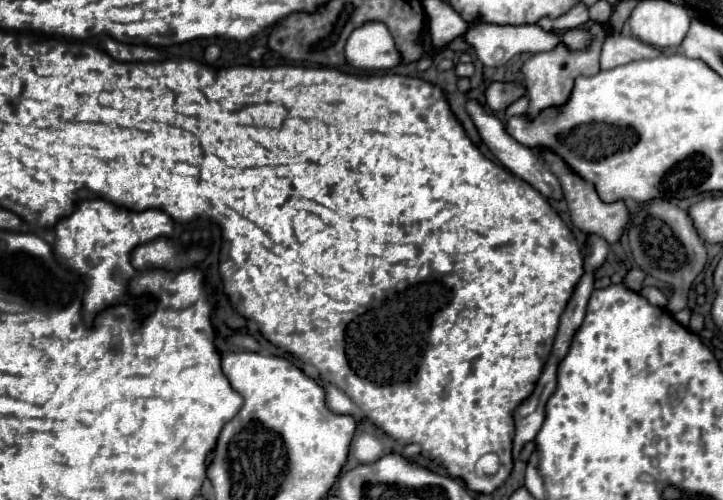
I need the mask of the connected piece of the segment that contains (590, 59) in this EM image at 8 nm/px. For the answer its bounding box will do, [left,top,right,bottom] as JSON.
[522,23,606,115]

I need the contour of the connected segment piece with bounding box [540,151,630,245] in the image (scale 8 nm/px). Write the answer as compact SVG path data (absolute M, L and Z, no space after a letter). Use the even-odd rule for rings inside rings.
M542 151L540 157L542 157L542 161L554 171L554 175L556 175L556 177L560 179L560 183L562 183L562 191L564 191L564 199L566 199L568 209L570 209L572 223L574 223L580 231L584 231L586 235L592 235L592 233L594 233L594 235L606 239L608 245L618 243L618 239L620 239L622 233L624 233L624 227L626 227L628 221L630 221L630 211L628 211L626 203L624 203L624 201L616 201L616 203L604 203L604 201L600 201L600 197L598 197L598 193L594 191L594 187L592 187L590 183L586 183L584 179L580 179L578 175L574 175L558 155L552 155L550 151Z

